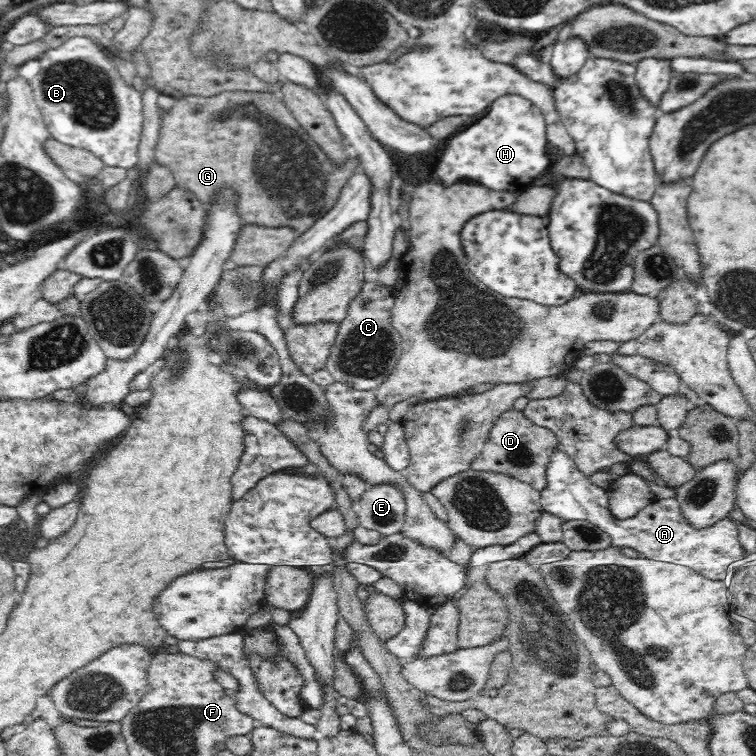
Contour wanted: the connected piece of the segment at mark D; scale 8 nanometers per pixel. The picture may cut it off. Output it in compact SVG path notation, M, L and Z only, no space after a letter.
M508 409L493 422L484 450L473 461L471 469L508 475L542 492L547 485L546 469L557 446L556 436L550 429L534 424L523 411Z

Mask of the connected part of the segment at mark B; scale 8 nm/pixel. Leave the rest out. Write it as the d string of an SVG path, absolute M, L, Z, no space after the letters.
M74 36L42 54L40 64L40 76L30 84L51 137L92 152L104 166L136 168L143 131L141 92L120 76L102 46L92 38Z

